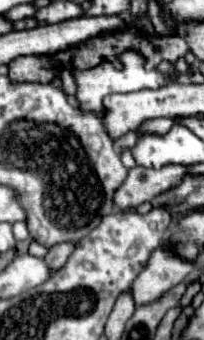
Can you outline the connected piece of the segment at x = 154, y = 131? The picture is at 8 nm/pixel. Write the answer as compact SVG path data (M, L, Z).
M150 119L150 121L144 121L136 131L142 135L166 135L174 123L172 119Z

